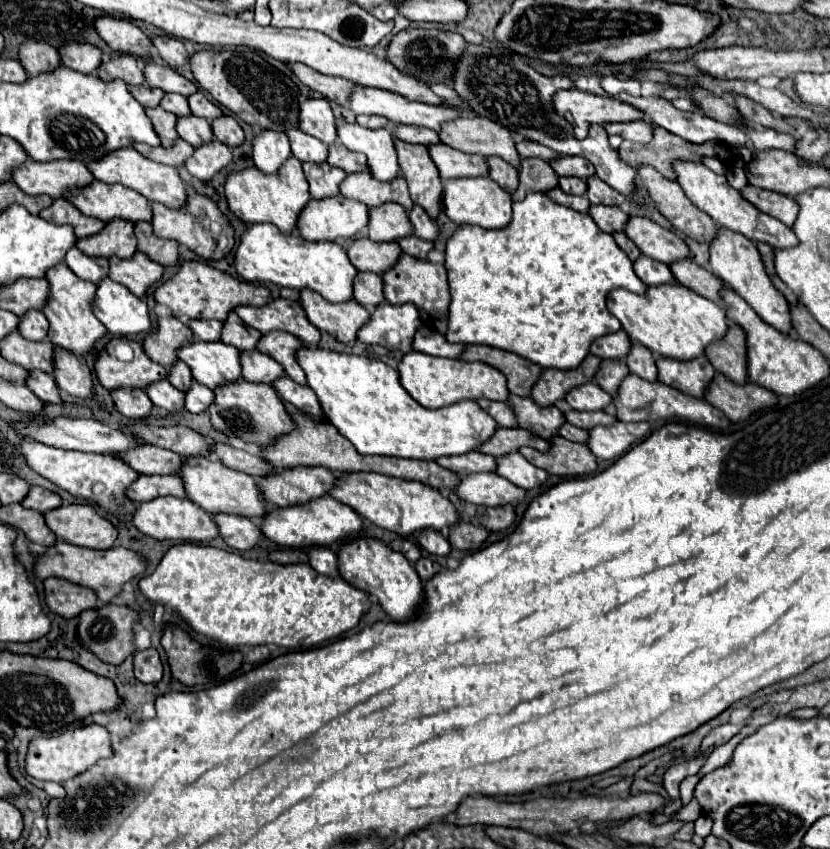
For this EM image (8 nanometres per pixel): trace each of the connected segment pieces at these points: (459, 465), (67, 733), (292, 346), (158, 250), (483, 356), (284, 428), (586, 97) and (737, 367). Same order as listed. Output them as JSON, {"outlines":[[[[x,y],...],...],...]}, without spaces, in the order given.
{"outlines":[[[[474,450],[470,454],[462,454],[462,456],[442,456],[438,460],[438,464],[456,472],[460,478],[470,476],[470,474],[478,474],[478,472],[494,472],[498,466],[494,456],[482,454],[478,450]]],[[[90,724],[86,728],[66,728],[56,734],[44,734],[34,737],[28,746],[26,756],[26,772],[38,780],[52,780],[52,782],[66,782],[90,766],[94,766],[102,758],[112,756],[112,740],[110,732],[98,724]]],[[[270,332],[270,334],[264,334],[260,344],[258,344],[258,350],[272,356],[278,364],[284,366],[286,374],[298,382],[298,384],[306,384],[306,376],[296,360],[296,354],[298,350],[302,350],[304,344],[300,340],[296,340],[294,336],[286,334],[286,332]]],[[[136,222],[134,232],[138,238],[138,250],[150,260],[162,266],[178,266],[178,244],[174,240],[158,238],[148,222]]],[[[466,346],[462,360],[478,360],[478,362],[486,362],[486,364],[498,368],[508,378],[510,394],[516,394],[522,398],[530,396],[532,386],[542,376],[542,368],[538,364],[534,364],[518,354],[512,354],[512,352],[506,352],[500,348],[492,348],[492,346],[470,346],[470,348]]],[[[240,378],[236,382],[216,388],[214,394],[216,398],[214,398],[214,404],[208,408],[208,412],[212,416],[212,426],[226,436],[232,434],[248,444],[266,448],[274,444],[278,436],[290,434],[296,428],[296,424],[292,422],[292,416],[286,412],[282,398],[268,384],[252,384]]],[[[576,88],[558,90],[554,94],[554,110],[558,116],[574,124],[576,134],[586,136],[588,124],[608,124],[608,122],[632,122],[642,120],[644,114],[618,98],[596,96]]],[[[738,324],[730,326],[728,334],[720,342],[710,344],[710,348],[706,348],[706,356],[712,366],[736,384],[746,384],[748,380],[746,352],[746,334]]]]}

